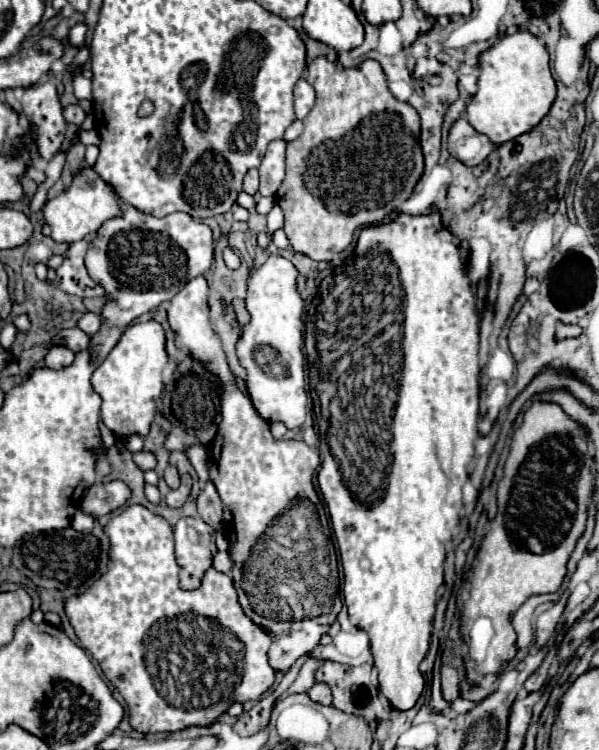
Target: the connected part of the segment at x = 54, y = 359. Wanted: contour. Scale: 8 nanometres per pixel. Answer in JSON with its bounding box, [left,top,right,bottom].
[45,345,75,369]

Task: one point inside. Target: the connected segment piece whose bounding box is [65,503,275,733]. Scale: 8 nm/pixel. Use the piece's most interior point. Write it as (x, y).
(180, 659)

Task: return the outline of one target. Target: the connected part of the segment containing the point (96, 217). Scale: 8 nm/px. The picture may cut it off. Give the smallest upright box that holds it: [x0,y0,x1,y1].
[43,169,121,243]

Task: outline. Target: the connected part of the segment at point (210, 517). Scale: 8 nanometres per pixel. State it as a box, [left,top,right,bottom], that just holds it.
[197,483,223,529]

